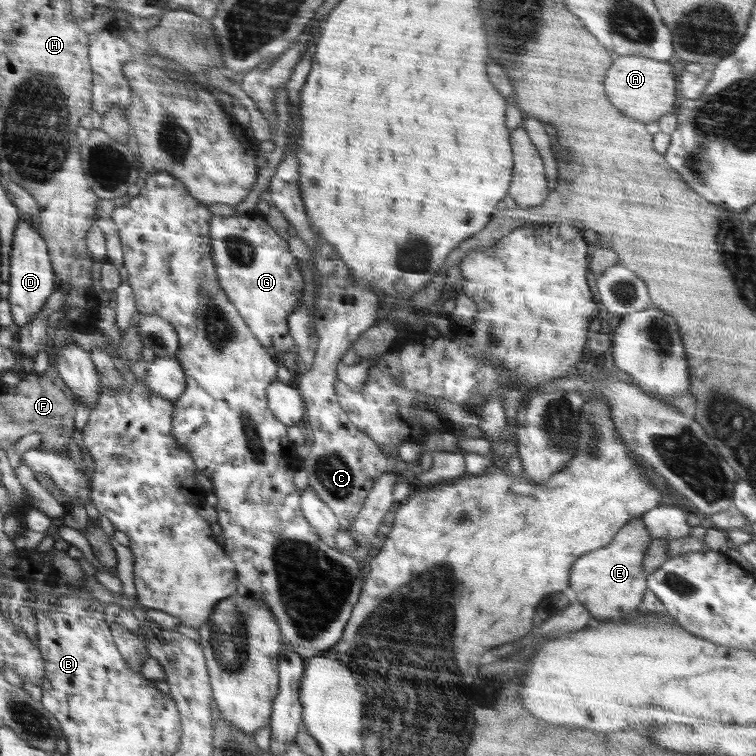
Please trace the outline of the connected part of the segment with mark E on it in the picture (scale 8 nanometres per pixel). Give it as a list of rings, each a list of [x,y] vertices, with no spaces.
[[[641,518],[628,521],[606,546],[587,552],[574,561],[570,568],[568,590],[594,618],[620,618],[635,612],[648,590],[646,571],[642,567],[644,554],[652,536]]]

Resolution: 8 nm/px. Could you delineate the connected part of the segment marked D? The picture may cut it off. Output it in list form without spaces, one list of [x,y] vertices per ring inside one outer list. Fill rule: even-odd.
[[[21,213],[19,224],[16,225],[15,240],[12,241],[10,253],[10,301],[13,324],[22,327],[32,321],[32,317],[44,309],[44,303],[54,292],[54,271],[50,264],[46,239],[28,223],[27,218]]]

